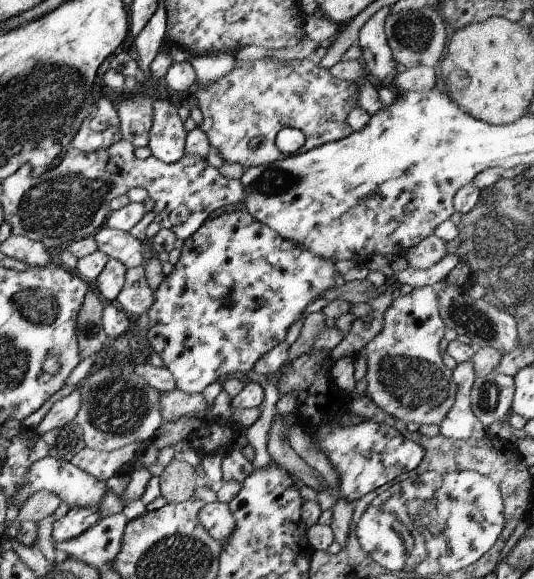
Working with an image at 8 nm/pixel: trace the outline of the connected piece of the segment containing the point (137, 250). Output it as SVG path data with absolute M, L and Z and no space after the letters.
M102 225L93 238L98 250L109 258L120 260L125 268L136 267L143 260L143 243L129 232Z

